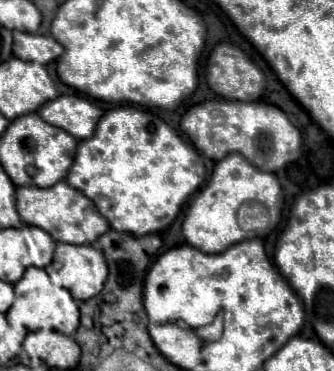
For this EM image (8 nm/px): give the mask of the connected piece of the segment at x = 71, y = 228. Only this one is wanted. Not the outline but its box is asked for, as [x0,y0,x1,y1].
[16,181,110,245]

